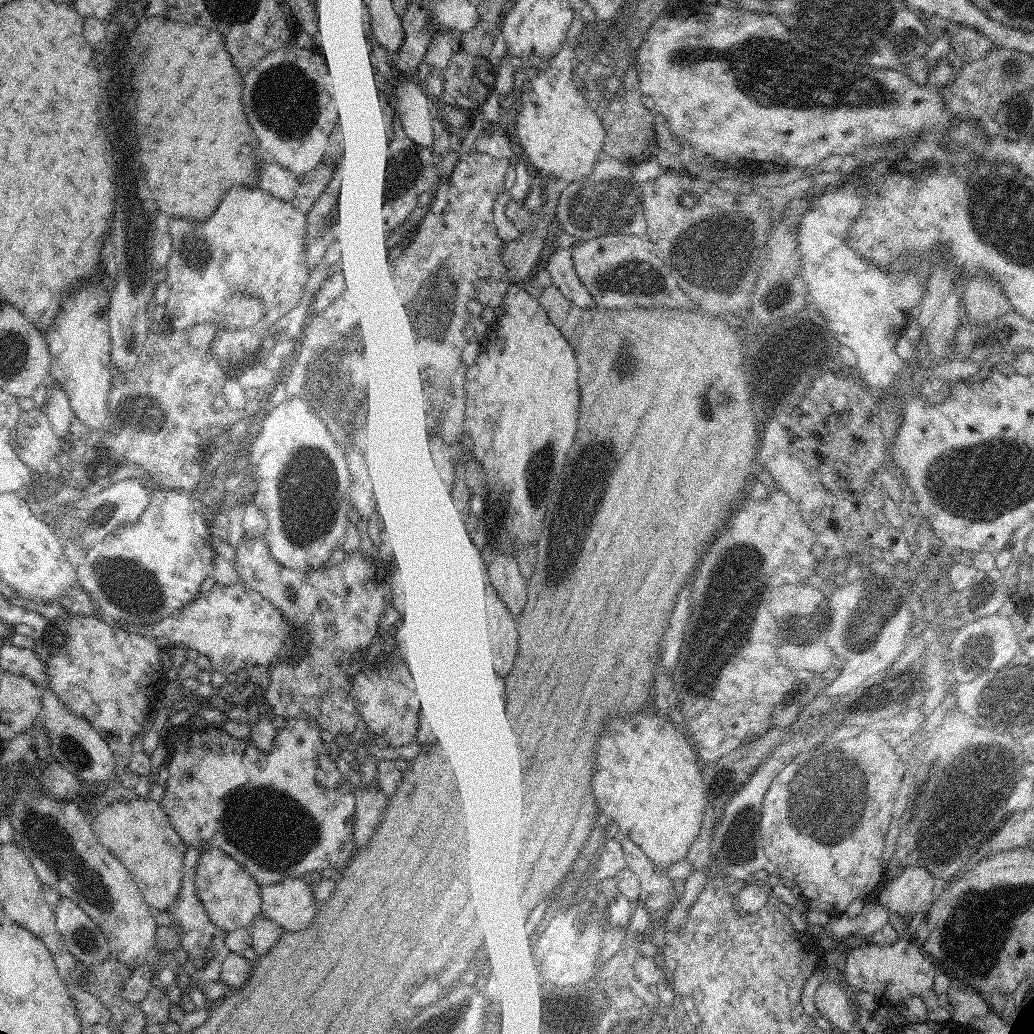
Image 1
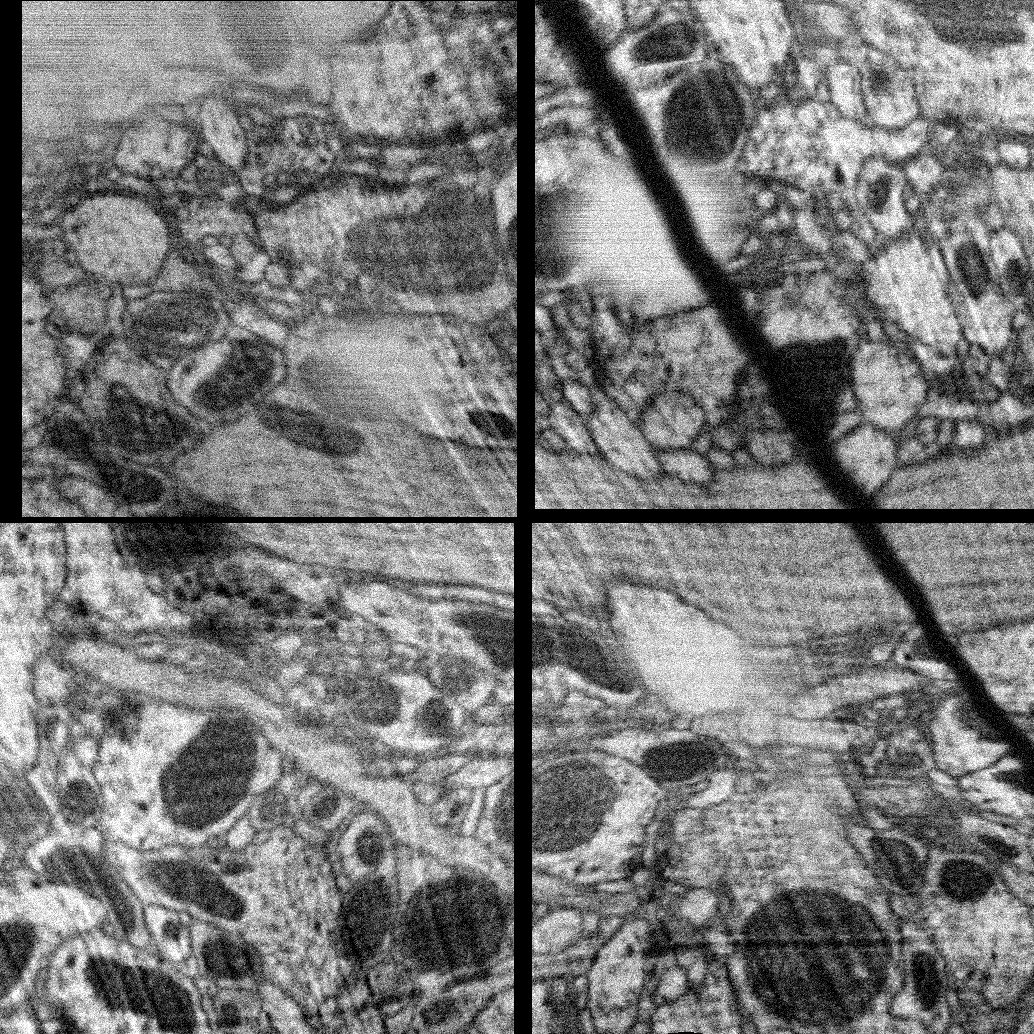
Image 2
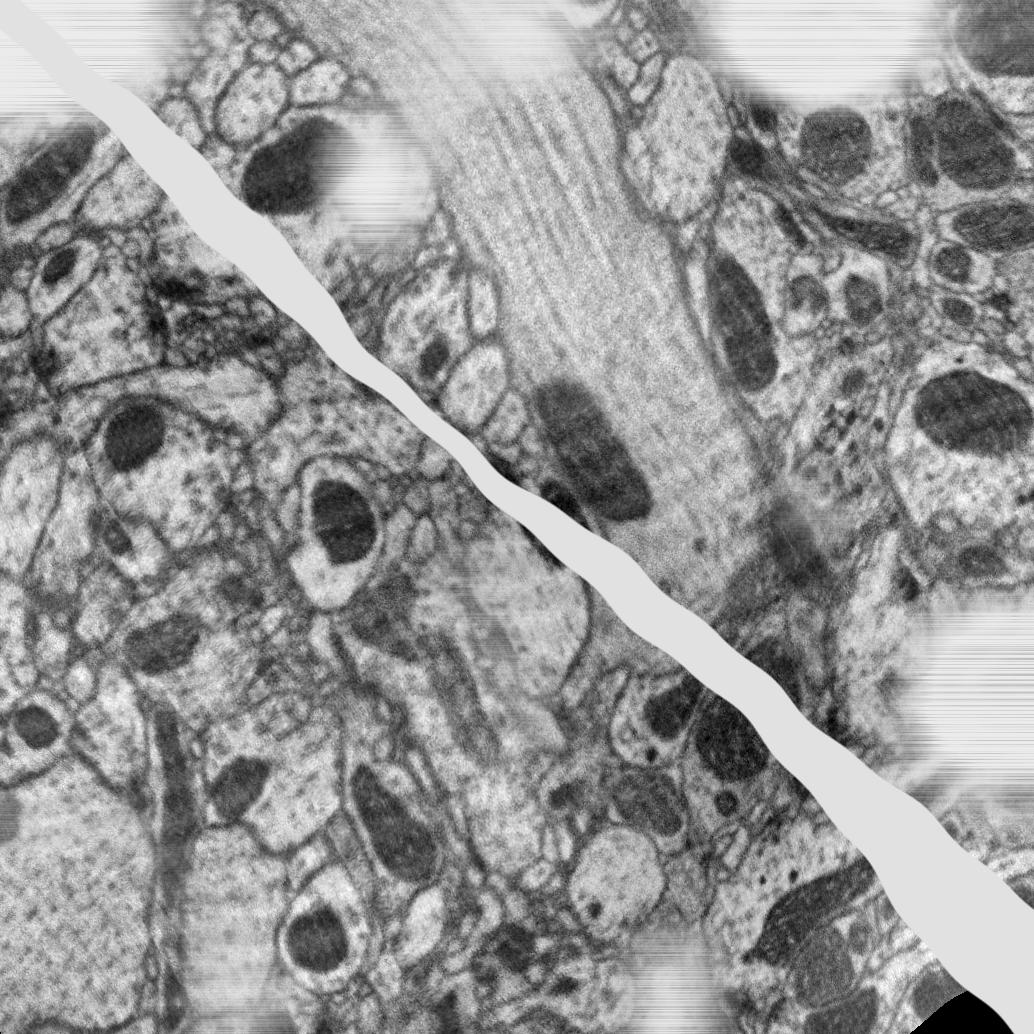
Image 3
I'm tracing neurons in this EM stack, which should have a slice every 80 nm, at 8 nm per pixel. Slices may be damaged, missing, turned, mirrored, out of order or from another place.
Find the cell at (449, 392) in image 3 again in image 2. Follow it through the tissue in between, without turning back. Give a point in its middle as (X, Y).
(622, 443)

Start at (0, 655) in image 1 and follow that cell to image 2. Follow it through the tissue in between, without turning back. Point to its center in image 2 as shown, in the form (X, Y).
(844, 83)

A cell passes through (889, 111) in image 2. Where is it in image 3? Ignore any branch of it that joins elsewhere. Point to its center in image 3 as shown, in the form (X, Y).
(8, 314)

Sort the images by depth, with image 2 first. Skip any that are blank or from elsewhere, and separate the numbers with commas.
2, 1, 3

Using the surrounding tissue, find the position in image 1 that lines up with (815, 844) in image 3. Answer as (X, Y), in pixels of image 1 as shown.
(830, 142)

